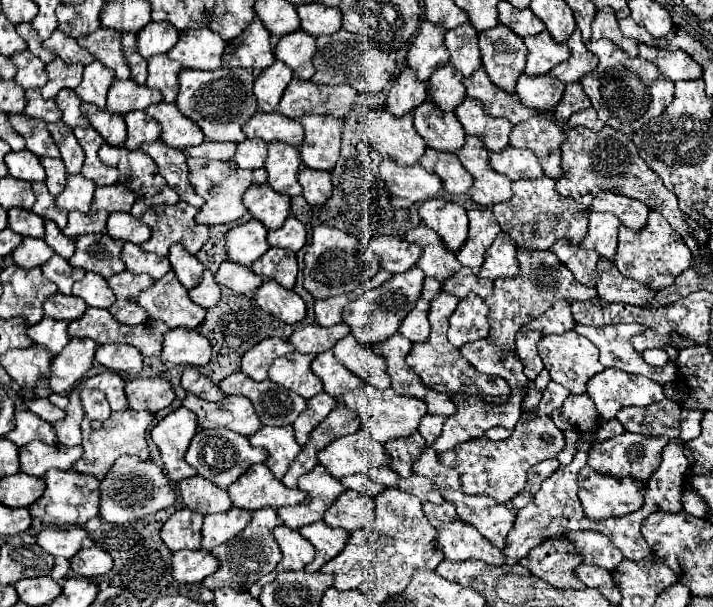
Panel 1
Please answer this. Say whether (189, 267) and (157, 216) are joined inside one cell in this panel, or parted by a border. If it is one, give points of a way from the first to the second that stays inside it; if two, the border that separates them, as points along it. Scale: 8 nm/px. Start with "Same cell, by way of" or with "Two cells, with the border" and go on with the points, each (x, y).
Two cells, with the border (168, 256), (170, 247), (173, 247), (176, 243), (181, 243), (192, 255), (196, 255)

